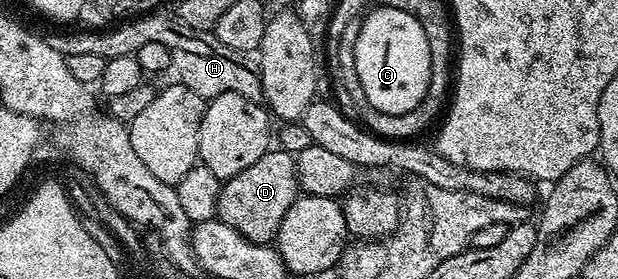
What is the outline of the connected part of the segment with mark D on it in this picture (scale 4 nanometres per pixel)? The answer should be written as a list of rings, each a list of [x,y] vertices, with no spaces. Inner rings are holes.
[[[268,149],[261,161],[249,165],[249,169],[241,169],[237,177],[226,180],[219,188],[216,216],[222,223],[237,229],[241,237],[254,243],[274,244],[275,234],[281,229],[281,221],[285,221],[285,213],[300,198],[301,188],[295,155],[282,149]]]

